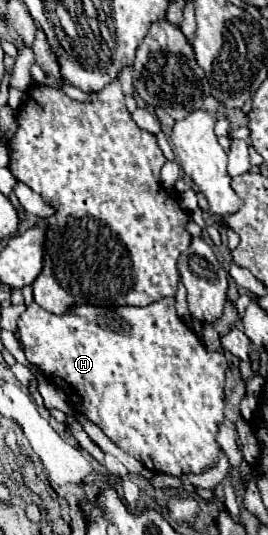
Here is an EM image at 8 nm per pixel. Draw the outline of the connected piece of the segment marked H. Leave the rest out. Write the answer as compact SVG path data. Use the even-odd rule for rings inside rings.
M162 298L154 304L148 304L144 308L136 308L136 306L118 306L118 308L98 308L98 306L76 306L72 312L56 316L46 312L44 308L40 308L36 302L32 302L20 316L18 322L20 334L18 340L26 352L26 358L36 364L46 378L58 386L66 396L68 402L74 406L74 410L82 412L88 420L92 420L114 444L118 444L124 452L128 452L130 456L134 456L136 460L140 460L146 468L150 468L152 472L162 472L162 474L172 474L172 476L180 476L180 474L202 474L208 468L212 468L218 462L218 454L220 454L220 444L216 442L216 434L218 434L218 426L224 420L224 372L228 368L228 360L222 352L210 352L206 350L206 346L202 344L202 340L198 338L196 332L192 332L176 314L174 310L174 298Z

